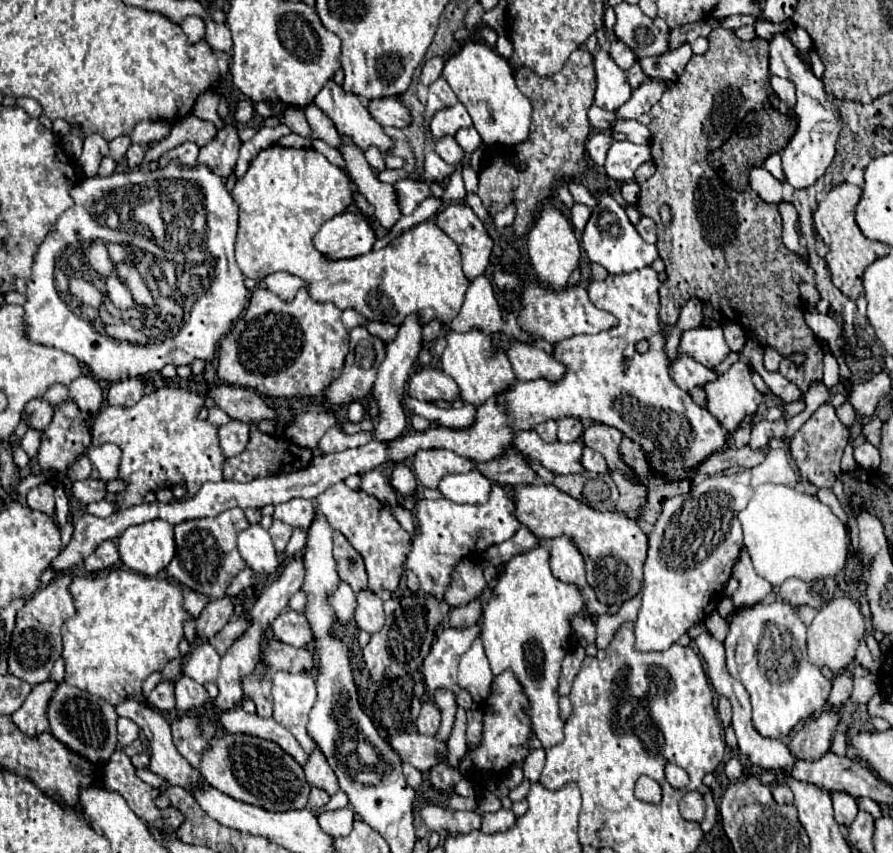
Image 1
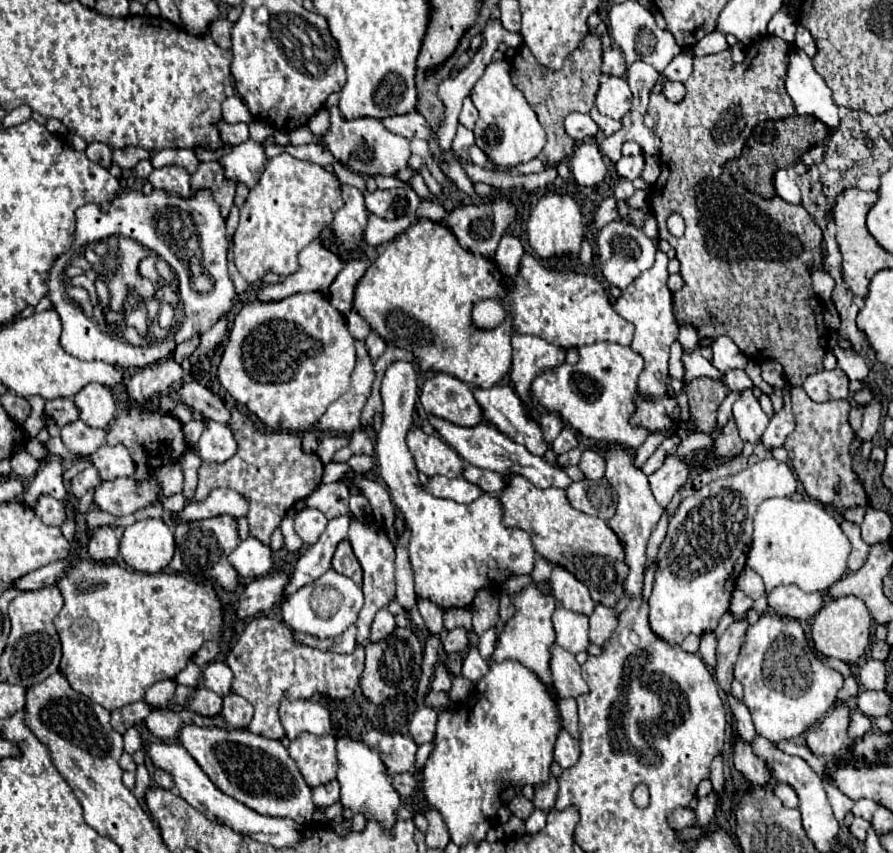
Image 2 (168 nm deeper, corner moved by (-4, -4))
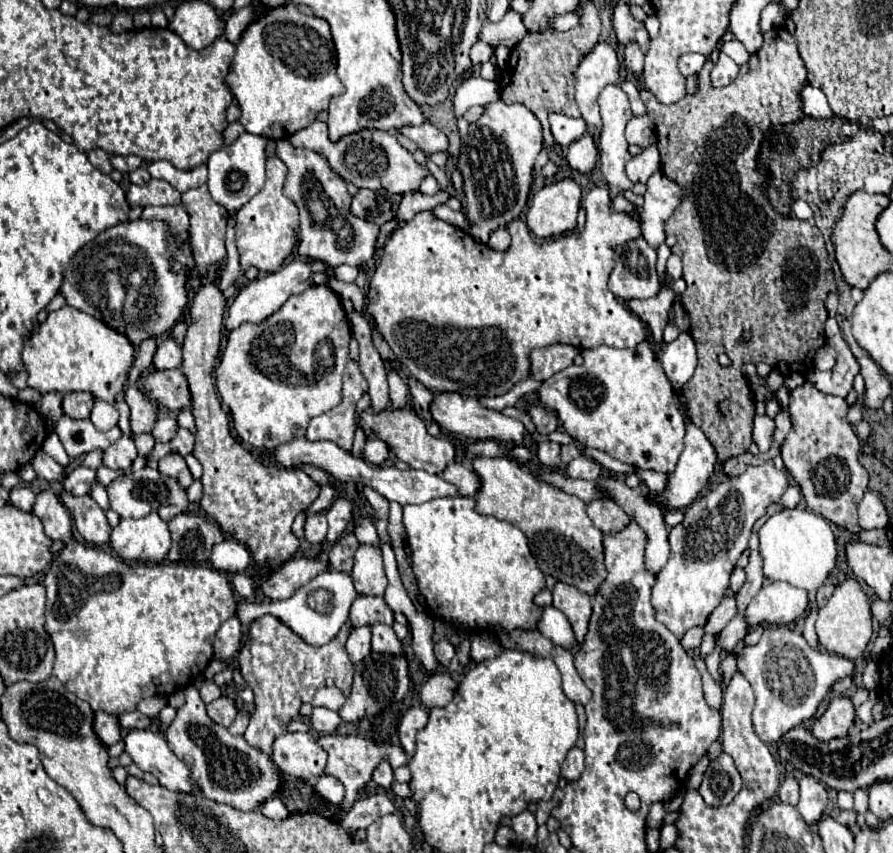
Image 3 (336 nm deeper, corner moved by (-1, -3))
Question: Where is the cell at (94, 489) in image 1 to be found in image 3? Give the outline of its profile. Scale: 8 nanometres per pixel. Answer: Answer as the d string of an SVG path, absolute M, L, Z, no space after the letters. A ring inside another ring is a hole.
M144 467L140 471L114 479L108 485L108 497L110 497L110 507L120 517L132 517L132 519L142 519L150 513L158 513L164 521L170 521L176 515L186 513L190 505L186 489L174 477L166 477L158 469L152 469L152 467Z

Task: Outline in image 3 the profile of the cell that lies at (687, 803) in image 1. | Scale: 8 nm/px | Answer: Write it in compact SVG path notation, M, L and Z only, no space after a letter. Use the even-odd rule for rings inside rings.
M652 803L648 817L646 817L646 827L658 827L662 823L664 815L666 815L666 811L664 811L662 803Z

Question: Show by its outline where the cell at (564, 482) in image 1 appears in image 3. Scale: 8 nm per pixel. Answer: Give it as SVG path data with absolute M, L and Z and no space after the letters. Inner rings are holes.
M610 499L592 501L586 509L588 509L588 517L590 517L592 525L596 529L600 529L602 533L618 533L630 523L630 517L626 515L626 511L620 509Z

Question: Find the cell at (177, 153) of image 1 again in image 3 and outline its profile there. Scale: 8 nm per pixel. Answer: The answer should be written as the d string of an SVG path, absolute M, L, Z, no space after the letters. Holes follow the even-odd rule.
M152 179L148 185L132 185L128 191L130 207L148 207L148 205L176 205L180 203L180 193L162 179Z

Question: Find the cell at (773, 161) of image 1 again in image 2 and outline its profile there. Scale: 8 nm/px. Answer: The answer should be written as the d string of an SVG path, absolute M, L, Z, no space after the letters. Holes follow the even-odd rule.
M779 168L779 170L775 172L773 186L775 186L777 194L779 194L783 200L787 200L787 202L791 202L791 204L801 204L801 192L799 192L797 184L789 178L789 174L787 174L785 168Z

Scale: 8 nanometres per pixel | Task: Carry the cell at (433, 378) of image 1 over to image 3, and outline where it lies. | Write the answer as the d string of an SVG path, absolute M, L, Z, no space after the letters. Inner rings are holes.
M436 393L434 395L434 403L430 407L430 413L432 413L434 421L440 427L448 429L450 433L464 435L464 437L468 437L472 441L492 439L492 441L500 441L504 445L522 445L524 443L526 429L524 429L524 425L518 419L510 419L510 417L504 417L502 413L498 413L498 411L486 409L474 397L464 399L458 393Z

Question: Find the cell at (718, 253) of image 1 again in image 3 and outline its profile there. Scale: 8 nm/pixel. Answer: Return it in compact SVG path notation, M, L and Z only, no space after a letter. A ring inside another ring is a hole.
M774 27L774 29L770 29L770 31L766 33L766 37L764 37L764 45L762 45L760 53L758 53L758 55L752 55L750 61L740 67L738 77L736 77L730 85L726 85L726 87L716 89L716 87L710 85L710 71L712 71L712 67L714 67L714 65L712 65L712 61L708 59L706 65L704 65L704 69L700 71L700 89L698 89L698 93L696 93L696 95L686 95L686 97L684 97L682 101L678 101L678 103L662 105L662 103L656 101L656 97L654 97L650 91L646 91L646 89L640 91L640 97L642 97L642 101L646 103L646 113L648 113L648 117L652 117L654 123L656 123L656 135L658 135L656 147L658 147L658 151L660 151L664 175L670 177L672 181L676 181L680 187L684 187L684 189L688 191L686 199L678 205L678 209L674 211L674 215L668 219L668 223L666 223L666 227L664 227L668 235L674 235L674 237L676 237L676 245L672 247L672 253L676 253L676 255L682 259L682 263L684 263L684 281L686 281L688 287L686 287L686 291L682 293L682 305L684 305L684 309L686 309L686 313L688 313L688 317L690 317L690 335L692 335L692 339L694 339L694 343L696 343L696 349L698 349L698 367L696 367L692 379L682 387L682 393L684 393L684 397L688 399L688 415L690 415L692 423L696 423L696 425L708 435L708 439L712 441L712 445L714 445L714 449L716 449L720 461L726 461L726 459L730 459L730 457L736 457L736 455L746 453L748 447L750 447L750 443L752 443L752 421L754 421L754 415L756 415L755 402L751 399L751 388L748 381L746 381L746 377L744 377L744 373L742 373L742 365L746 365L746 363L760 363L760 361L762 361L762 363L768 363L770 367L778 369L782 375L790 375L790 373L802 373L802 375L804 375L804 373L812 371L816 351L818 351L822 345L826 345L824 323L826 323L828 317L826 317L826 307L824 307L824 303L826 303L826 297L836 291L836 281L834 281L834 273L832 273L830 263L828 263L828 253L826 253L826 247L824 247L824 239L822 239L822 233L818 231L818 227L810 225L808 221L800 221L800 219L796 219L796 217L792 217L792 215L790 215L790 217L778 215L778 213L774 211L774 207L770 205L768 197L764 195L764 189L766 189L764 185L766 185L766 181L768 181L766 169L758 167L760 145L762 145L764 135L766 135L766 131L770 129L770 125L778 125L778 123L786 125L786 123L794 123L794 121L798 121L798 119L802 117L802 95L800 95L800 93L802 93L804 85L806 85L806 73L808 73L808 71L806 71L804 61L800 59L800 53L798 53L798 49L796 49L794 37L790 35L790 31L788 31L786 27ZM744 329L752 331L752 341L746 343L746 345L740 345L738 339L740 339L740 335L742 335ZM720 353L726 353L726 355L732 359L732 365L722 367L722 365L718 363L718 357L716 357L716 355L720 355ZM722 399L728 399L728 401L730 401L730 413L728 413L728 415L722 415L720 409L718 409L718 403L720 403Z

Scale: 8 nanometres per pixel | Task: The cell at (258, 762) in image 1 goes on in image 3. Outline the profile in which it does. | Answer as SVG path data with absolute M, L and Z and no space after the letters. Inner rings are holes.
M188 685L184 695L186 703L178 709L176 719L166 729L166 741L172 753L186 763L190 779L200 787L204 797L244 811L254 811L264 799L274 797L276 773L280 771L272 765L272 759L260 753L260 749L250 747L242 737L230 735L226 727L214 723L206 715L206 705L194 685Z

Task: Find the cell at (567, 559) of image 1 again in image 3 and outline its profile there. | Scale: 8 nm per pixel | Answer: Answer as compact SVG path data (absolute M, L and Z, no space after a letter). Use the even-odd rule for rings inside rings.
M558 583L552 591L554 595L554 607L560 609L576 635L576 641L582 643L584 635L588 633L588 621L590 621L590 613L592 613L592 603L590 603L590 595L580 593L576 587L566 585L566 583Z

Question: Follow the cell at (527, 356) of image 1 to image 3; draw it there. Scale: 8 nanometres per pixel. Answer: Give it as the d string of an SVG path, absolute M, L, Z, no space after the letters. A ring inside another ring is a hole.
M642 341L632 349L602 345L594 349L584 349L582 357L582 365L570 365L562 371L562 391L556 387L558 379L554 377L542 383L542 387L538 389L540 401L558 413L568 435L580 441L584 447L600 449L610 457L628 465L636 465L640 469L672 473L684 449L684 413L678 401L674 401L676 393L668 383L668 377L664 375L662 363L652 345L648 341Z

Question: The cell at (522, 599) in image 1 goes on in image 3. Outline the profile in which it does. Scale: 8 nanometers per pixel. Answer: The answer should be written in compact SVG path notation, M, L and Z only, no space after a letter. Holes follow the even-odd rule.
M572 747L562 765L562 777L568 781L576 781L580 779L582 771L584 771L584 751L578 747Z

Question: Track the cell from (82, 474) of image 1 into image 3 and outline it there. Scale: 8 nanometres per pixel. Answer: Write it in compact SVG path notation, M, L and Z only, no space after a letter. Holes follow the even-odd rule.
M78 467L66 475L64 491L72 493L72 495L86 495L86 493L90 493L94 481L96 481L96 471L88 469L88 467Z

